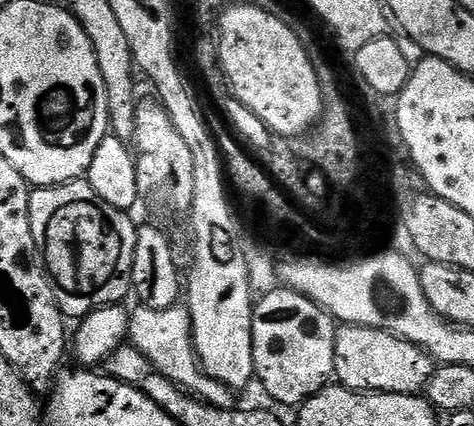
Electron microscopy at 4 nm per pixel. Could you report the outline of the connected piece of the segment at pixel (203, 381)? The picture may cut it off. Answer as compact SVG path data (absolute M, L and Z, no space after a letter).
M136 306L128 314L128 340L137 346L147 359L171 382L186 389L192 396L205 400L219 409L233 409L238 404L238 394L219 380L214 380L202 370L195 354L195 344L191 335L191 316L185 310L180 312L181 329L176 329L170 312Z

